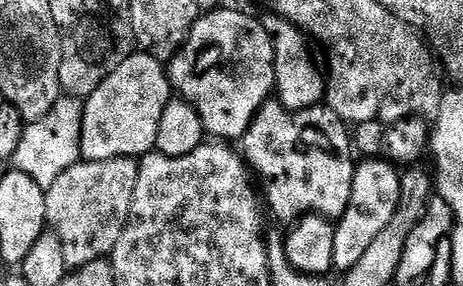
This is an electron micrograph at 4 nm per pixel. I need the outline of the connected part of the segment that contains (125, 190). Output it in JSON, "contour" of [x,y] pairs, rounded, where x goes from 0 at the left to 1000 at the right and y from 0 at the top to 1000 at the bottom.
{"contour":[[[240,556],[238,563],[166,563],[117,647],[97,664],[99,759],[104,794],[134,843],[134,874],[143,895],[149,941],[166,941],[194,927],[199,913],[233,906],[242,874],[255,857],[263,815],[276,783],[289,703],[289,661],[298,661],[298,605],[302,577],[294,556]]]}

